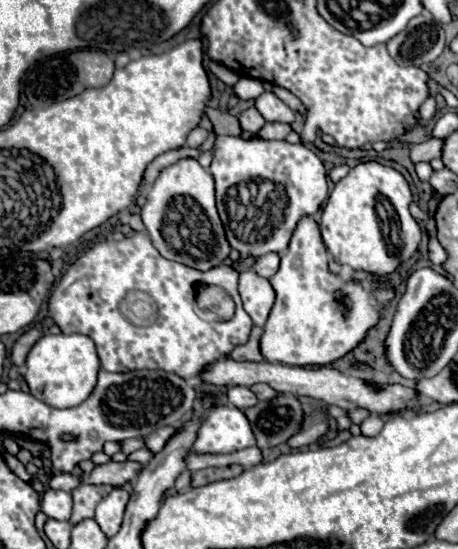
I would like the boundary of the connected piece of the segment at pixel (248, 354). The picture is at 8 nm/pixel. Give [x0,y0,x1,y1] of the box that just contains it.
[228,327,262,361]

